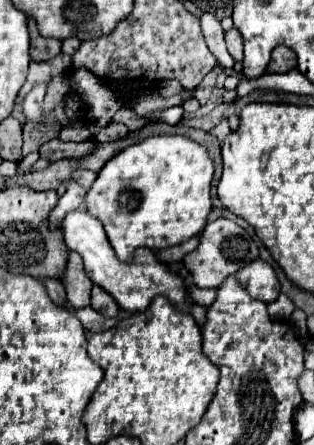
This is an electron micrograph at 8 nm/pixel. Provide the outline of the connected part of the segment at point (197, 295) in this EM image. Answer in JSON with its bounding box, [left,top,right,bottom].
[188,285,216,307]

